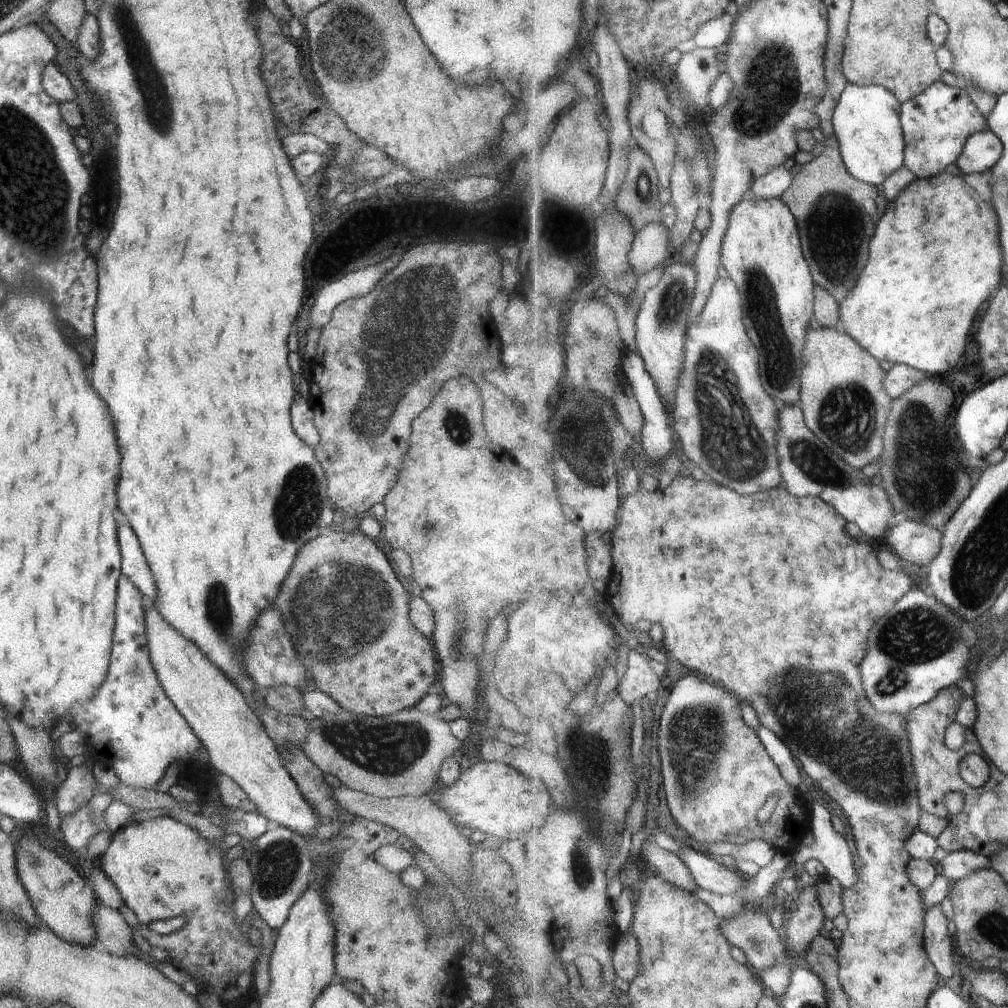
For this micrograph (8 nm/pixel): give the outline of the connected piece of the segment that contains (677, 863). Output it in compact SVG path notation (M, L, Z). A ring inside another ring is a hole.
M652 838L644 840L642 852L647 862L672 885L688 892L696 892L700 888L690 868L681 860L680 856L670 850L664 850Z

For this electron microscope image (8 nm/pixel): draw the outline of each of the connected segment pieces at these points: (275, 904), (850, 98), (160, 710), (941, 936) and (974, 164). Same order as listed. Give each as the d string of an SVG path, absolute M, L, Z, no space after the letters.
M271 825L257 839L256 845L250 848L252 856L247 862L253 879L249 896L255 912L269 928L280 929L288 921L290 910L314 880L313 862L308 853L309 842L301 834L275 825Z
M848 83L842 102L835 110L835 134L850 172L864 182L884 186L906 164L907 140L904 134L903 104L884 86L858 86Z
M121 575L117 583L115 626L106 680L98 696L69 710L68 727L82 734L87 755L105 765L128 787L154 790L174 762L198 758L201 743L164 695L149 660L143 595Z
M936 906L927 912L927 928L925 929L925 948L929 960L936 966L943 981L958 974L958 966L954 964L956 941L948 930L948 918L942 914L942 908Z
M988 128L984 132L974 134L968 140L956 168L964 174L992 172L998 166L1004 150L1005 146L1002 138Z

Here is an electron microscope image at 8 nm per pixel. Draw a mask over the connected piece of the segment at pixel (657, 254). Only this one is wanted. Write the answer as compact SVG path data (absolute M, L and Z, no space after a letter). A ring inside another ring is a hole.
M658 222L648 224L644 230L637 232L634 248L630 252L630 266L634 268L636 280L660 268L660 264L672 255L675 252L671 248L669 227Z

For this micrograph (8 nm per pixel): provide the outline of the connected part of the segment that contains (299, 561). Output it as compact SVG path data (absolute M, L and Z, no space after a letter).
M324 531L300 548L291 568L272 609L282 614L298 661L313 679L313 686L357 716L384 717L415 708L437 680L436 652L430 638L412 623L410 596L372 538L359 531Z

